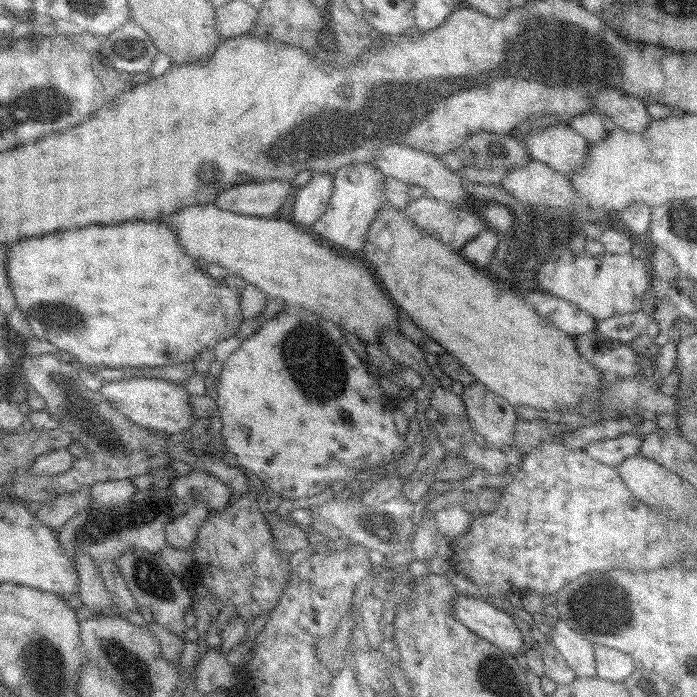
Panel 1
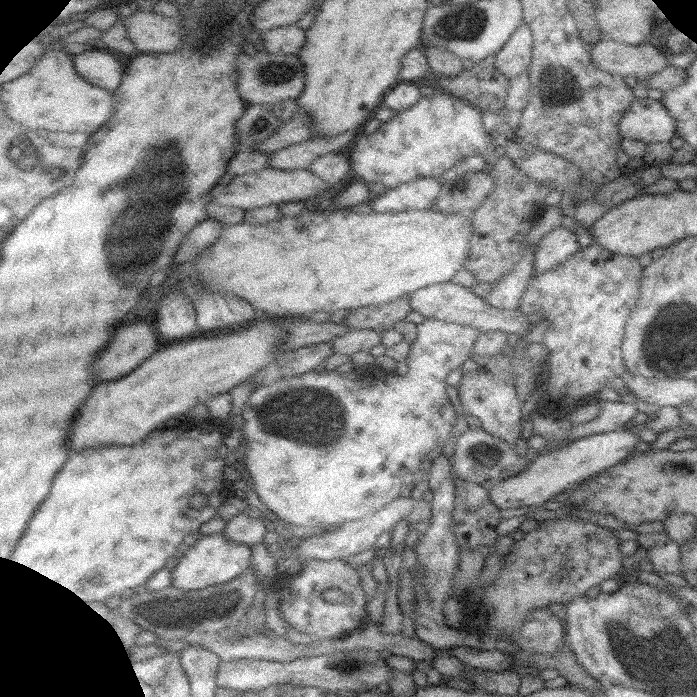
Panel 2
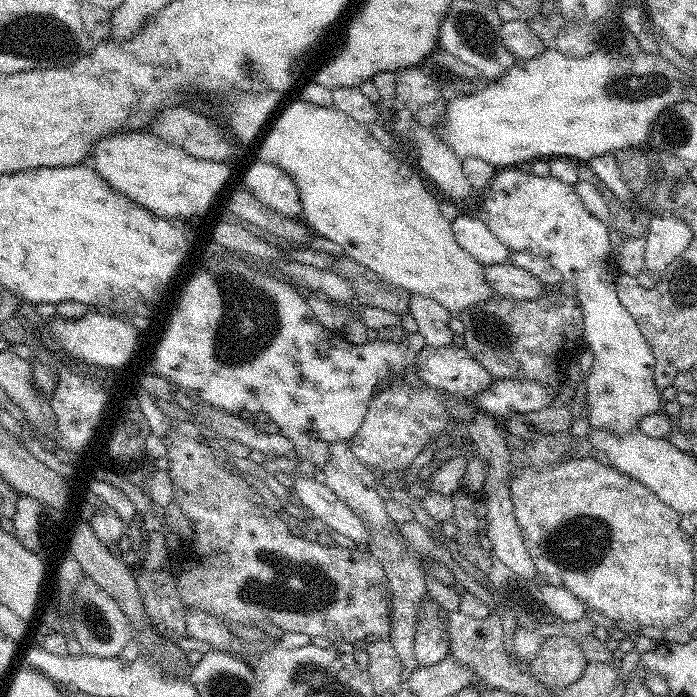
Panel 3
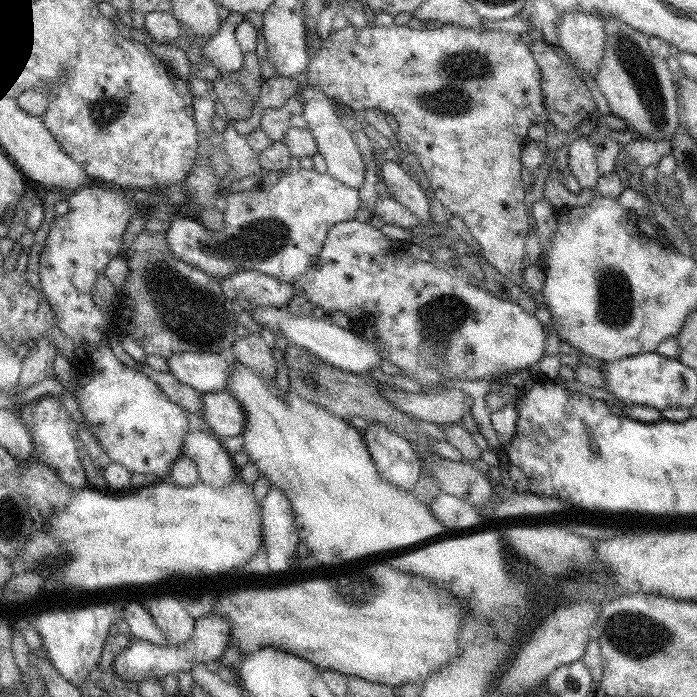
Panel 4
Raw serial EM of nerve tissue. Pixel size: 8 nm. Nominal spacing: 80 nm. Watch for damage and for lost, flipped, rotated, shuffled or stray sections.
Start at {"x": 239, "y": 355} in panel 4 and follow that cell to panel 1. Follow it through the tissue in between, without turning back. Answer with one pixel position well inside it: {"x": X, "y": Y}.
{"x": 490, "y": 416}

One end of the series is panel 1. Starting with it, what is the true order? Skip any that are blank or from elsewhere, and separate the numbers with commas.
1, 2, 3, 4

